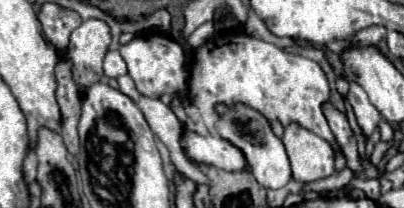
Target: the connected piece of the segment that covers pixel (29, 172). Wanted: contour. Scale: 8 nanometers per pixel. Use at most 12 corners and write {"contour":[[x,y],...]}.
{"contour":[[30,150],[24,160],[26,182],[36,180],[36,154]]}

